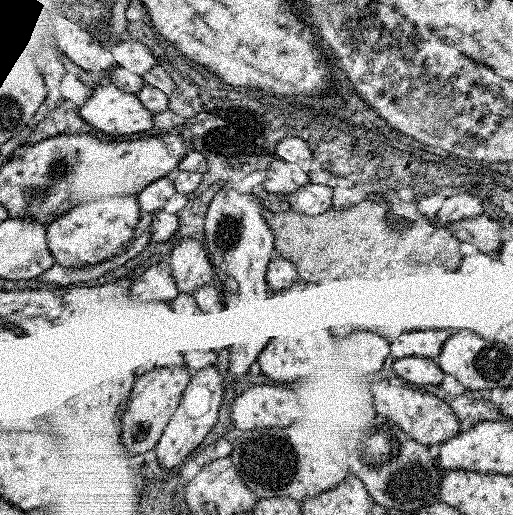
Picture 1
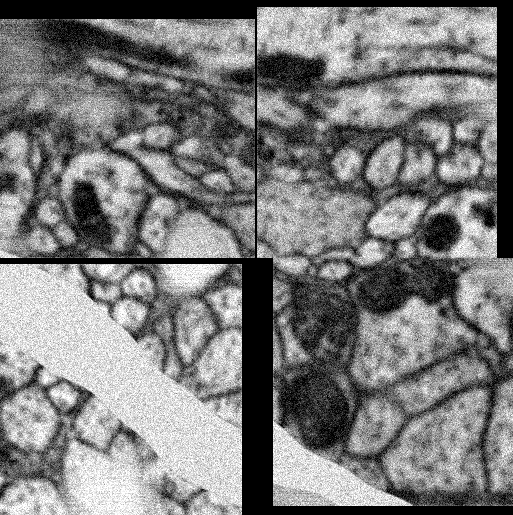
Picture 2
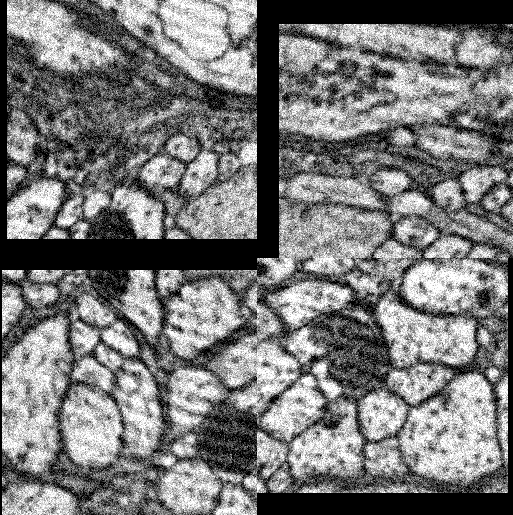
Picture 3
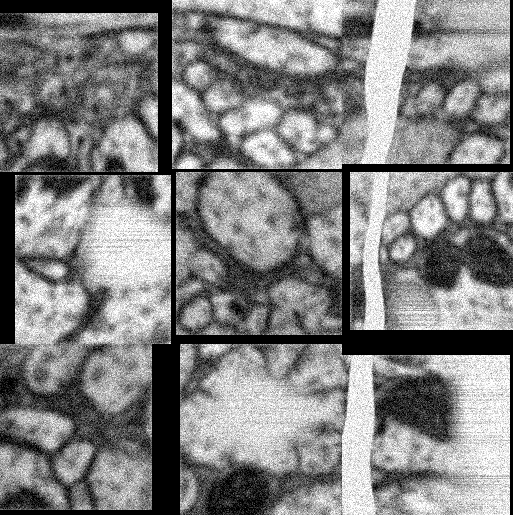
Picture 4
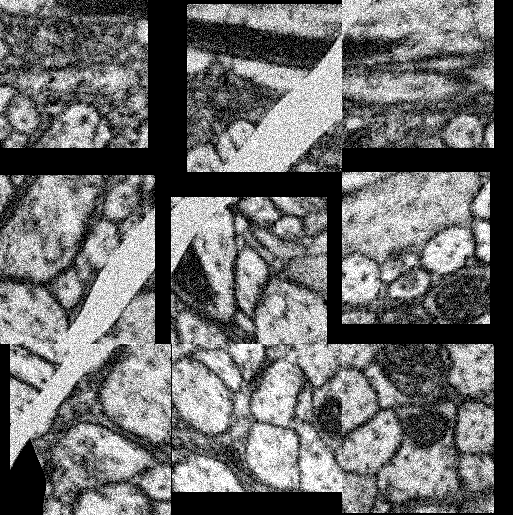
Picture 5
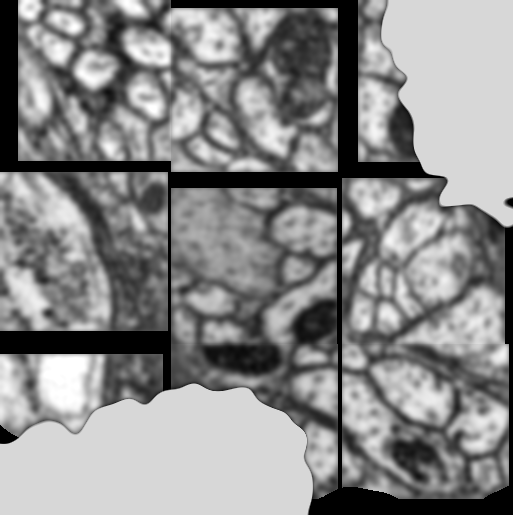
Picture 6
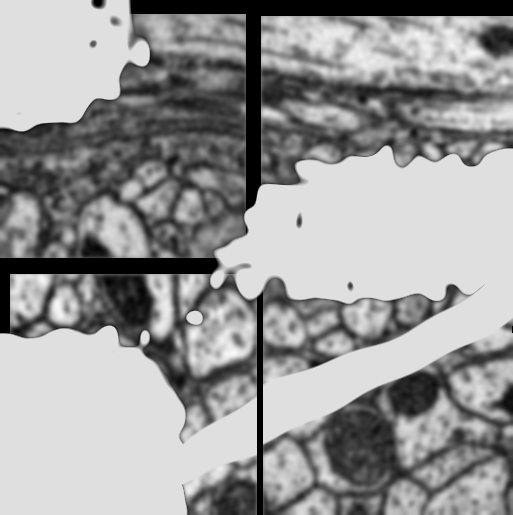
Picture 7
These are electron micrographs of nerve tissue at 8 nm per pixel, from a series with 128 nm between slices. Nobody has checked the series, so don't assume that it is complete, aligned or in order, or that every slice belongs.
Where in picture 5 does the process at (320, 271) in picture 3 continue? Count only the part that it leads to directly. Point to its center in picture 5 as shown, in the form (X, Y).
(411, 285)

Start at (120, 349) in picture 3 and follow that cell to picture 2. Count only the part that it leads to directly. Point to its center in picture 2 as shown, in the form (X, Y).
(139, 286)

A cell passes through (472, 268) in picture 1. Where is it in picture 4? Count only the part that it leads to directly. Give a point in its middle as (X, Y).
(471, 159)

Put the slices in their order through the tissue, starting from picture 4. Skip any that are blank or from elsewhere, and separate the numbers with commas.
4, 2, 5, 7, 3, 6, 1

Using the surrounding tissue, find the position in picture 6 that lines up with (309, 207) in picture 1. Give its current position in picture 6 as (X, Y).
(229, 293)

